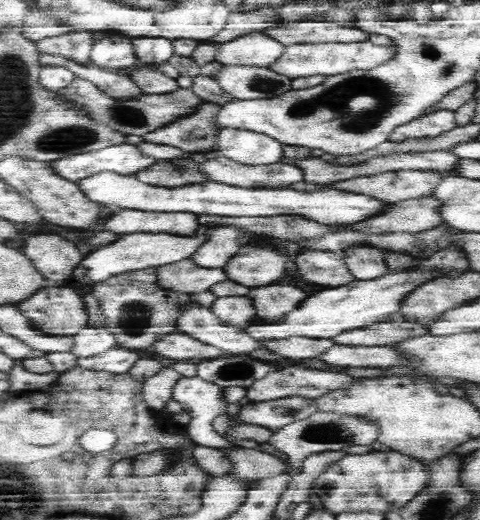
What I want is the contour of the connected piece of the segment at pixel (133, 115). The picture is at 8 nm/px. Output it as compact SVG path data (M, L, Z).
M75 77L67 89L60 91L68 94L76 104L84 106L91 118L104 122L121 132L144 136L146 133L163 128L168 124L180 121L185 117L196 115L207 103L204 98L197 96L193 89L179 89L177 92L164 95L145 95L140 99L119 101L111 99L99 91L97 86L81 77Z

